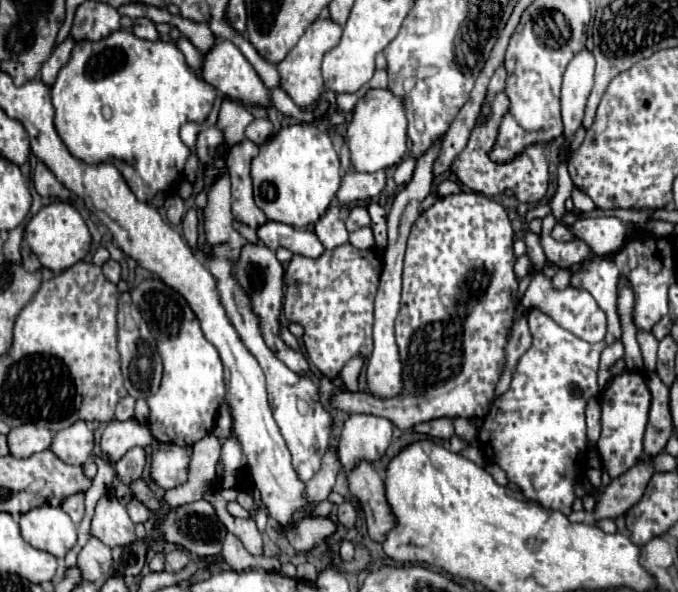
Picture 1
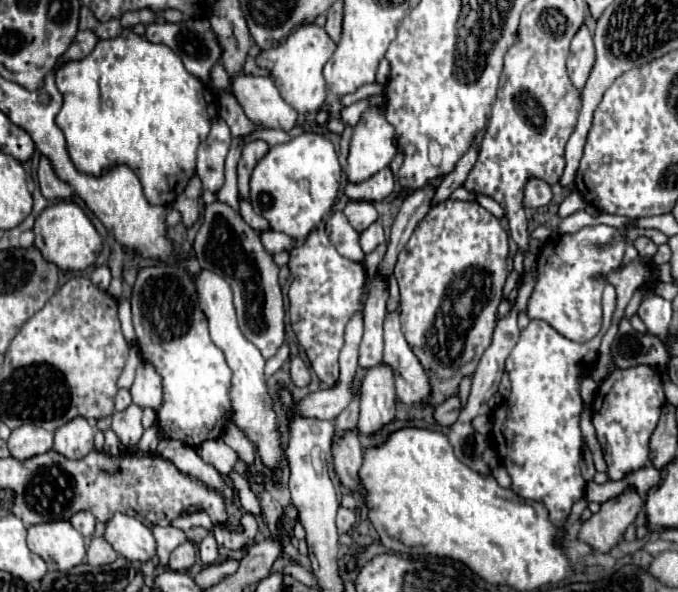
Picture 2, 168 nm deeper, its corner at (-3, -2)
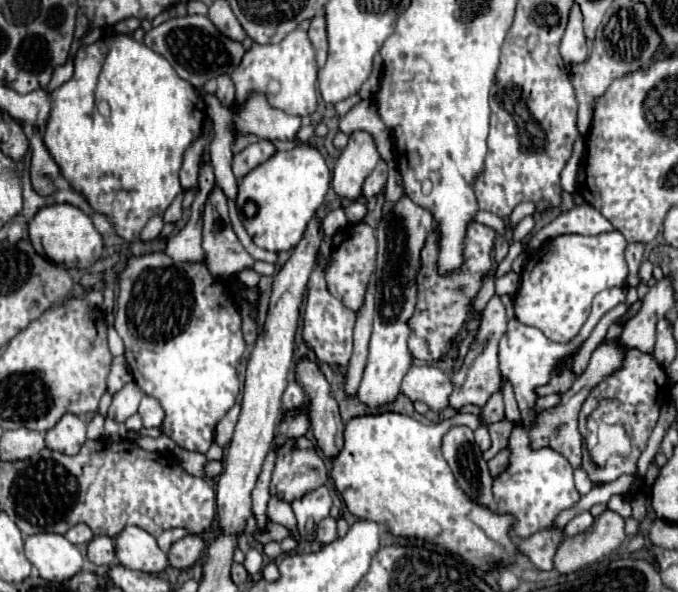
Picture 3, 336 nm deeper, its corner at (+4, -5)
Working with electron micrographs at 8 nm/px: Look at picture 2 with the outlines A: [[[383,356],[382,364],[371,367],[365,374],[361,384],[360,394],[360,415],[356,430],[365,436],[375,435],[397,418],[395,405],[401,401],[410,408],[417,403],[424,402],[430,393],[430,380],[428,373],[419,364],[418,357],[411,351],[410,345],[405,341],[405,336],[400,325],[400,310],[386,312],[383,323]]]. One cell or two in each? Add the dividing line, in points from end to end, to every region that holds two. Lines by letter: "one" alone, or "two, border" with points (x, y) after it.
A: two, border (382, 364), (387, 364), (393, 371), (393, 386), (397, 403)

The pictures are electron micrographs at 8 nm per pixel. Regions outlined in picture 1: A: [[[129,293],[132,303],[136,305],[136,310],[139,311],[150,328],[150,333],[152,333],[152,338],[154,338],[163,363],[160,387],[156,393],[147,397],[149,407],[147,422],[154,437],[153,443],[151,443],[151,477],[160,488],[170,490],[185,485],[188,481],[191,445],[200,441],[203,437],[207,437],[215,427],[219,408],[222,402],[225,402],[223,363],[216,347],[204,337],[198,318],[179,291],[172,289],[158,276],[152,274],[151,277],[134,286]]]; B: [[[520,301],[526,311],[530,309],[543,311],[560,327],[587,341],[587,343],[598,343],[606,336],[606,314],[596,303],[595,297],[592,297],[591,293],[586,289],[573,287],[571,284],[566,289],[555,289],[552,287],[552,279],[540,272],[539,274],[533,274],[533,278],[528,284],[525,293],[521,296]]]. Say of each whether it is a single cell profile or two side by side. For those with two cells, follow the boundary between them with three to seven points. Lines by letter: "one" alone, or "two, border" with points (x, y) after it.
A: two, border (154, 440), (171, 442), (190, 448)
B: one

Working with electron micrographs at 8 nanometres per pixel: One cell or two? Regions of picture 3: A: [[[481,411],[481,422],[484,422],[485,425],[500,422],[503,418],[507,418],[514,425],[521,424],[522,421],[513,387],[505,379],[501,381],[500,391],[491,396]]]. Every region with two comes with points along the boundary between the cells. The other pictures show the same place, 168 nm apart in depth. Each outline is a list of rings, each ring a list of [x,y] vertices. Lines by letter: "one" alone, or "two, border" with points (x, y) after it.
A: two, border (500, 390), (504, 404), (505, 417)

